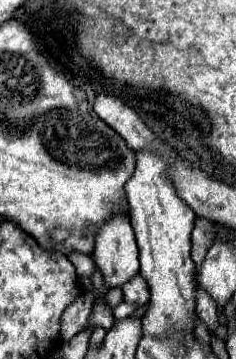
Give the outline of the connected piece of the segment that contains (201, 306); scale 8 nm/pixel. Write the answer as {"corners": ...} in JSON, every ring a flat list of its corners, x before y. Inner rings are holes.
{"corners":[[199,288,197,290,197,308,195,308,199,320,203,320,209,328,209,332,215,332,215,328,219,326,219,318,217,318,217,306,213,302,213,298,203,290]]}

